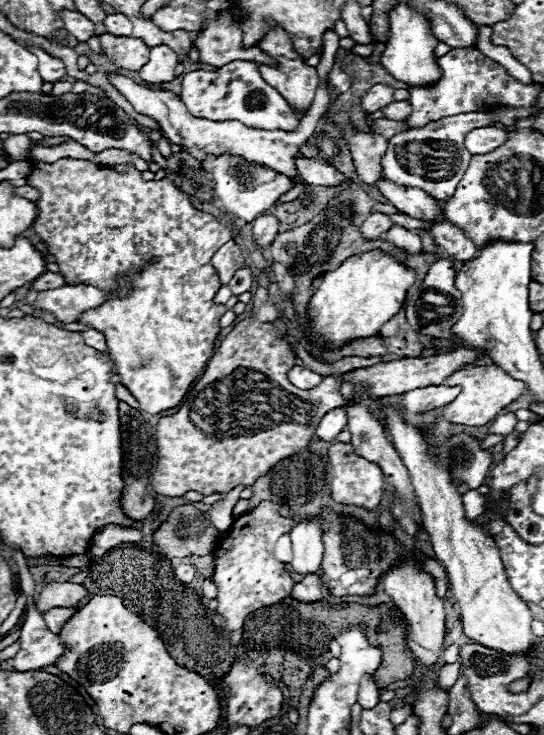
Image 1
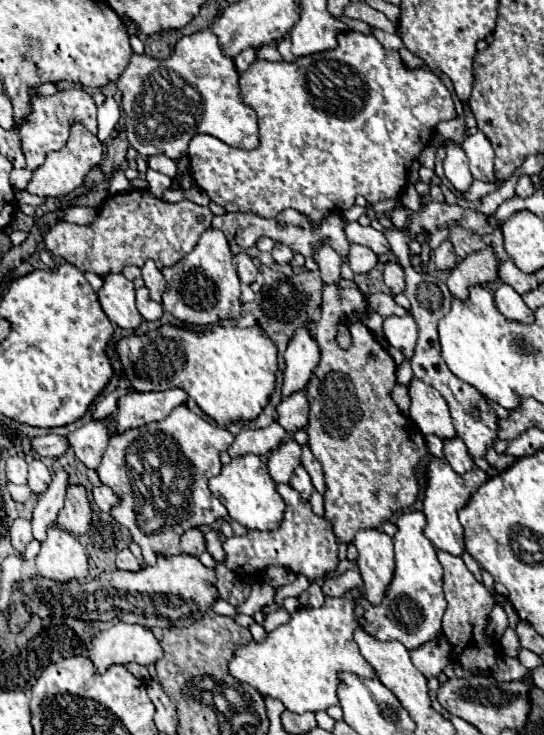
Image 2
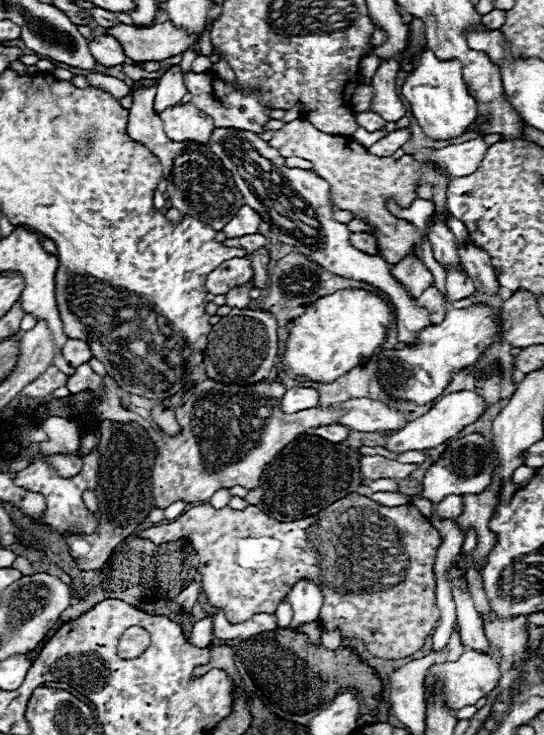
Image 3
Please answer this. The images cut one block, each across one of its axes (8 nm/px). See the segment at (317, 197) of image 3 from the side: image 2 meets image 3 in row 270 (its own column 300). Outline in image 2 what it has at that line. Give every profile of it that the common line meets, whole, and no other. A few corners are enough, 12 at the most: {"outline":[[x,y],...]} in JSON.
{"outline":[[296,330],[286,354],[282,396],[304,390],[320,360],[316,340]]}

